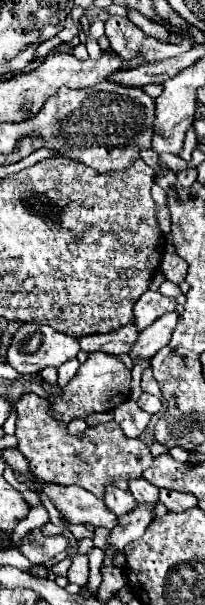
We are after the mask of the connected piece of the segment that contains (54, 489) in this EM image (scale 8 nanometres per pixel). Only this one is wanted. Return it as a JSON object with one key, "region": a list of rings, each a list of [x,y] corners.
{"region":[[[43,482],[35,484],[37,492],[45,494],[71,524],[93,524],[109,530],[117,524],[117,516],[105,508],[105,502],[95,498],[81,486],[59,486]]]}

